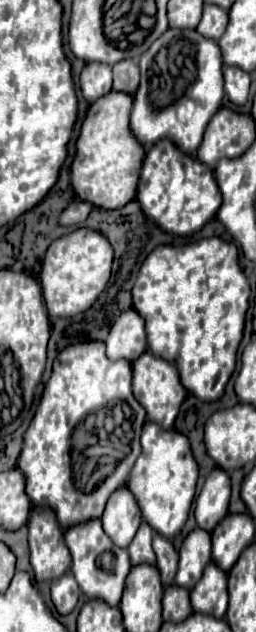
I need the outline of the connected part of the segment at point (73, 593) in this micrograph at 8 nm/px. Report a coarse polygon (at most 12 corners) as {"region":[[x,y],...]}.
{"region":[[71,573],[51,583],[59,615],[69,615],[79,601],[79,585]]}

